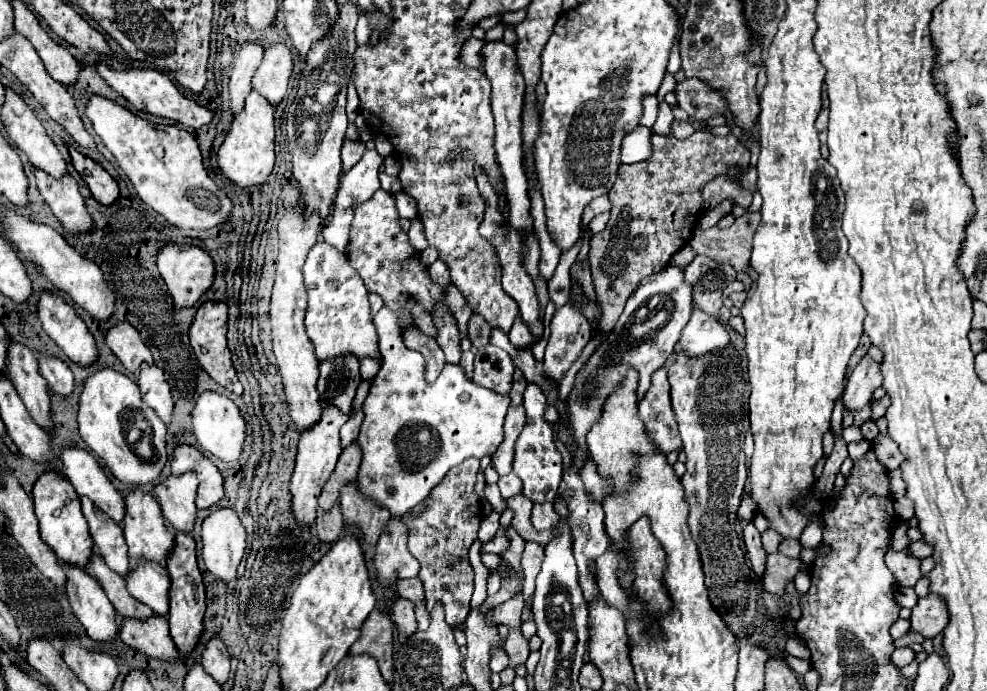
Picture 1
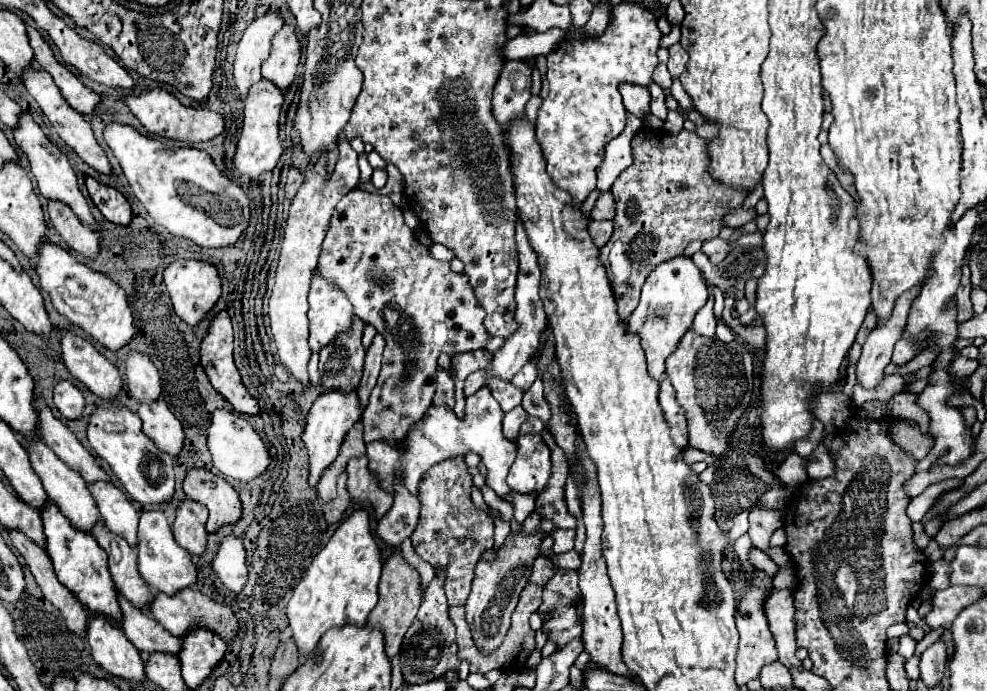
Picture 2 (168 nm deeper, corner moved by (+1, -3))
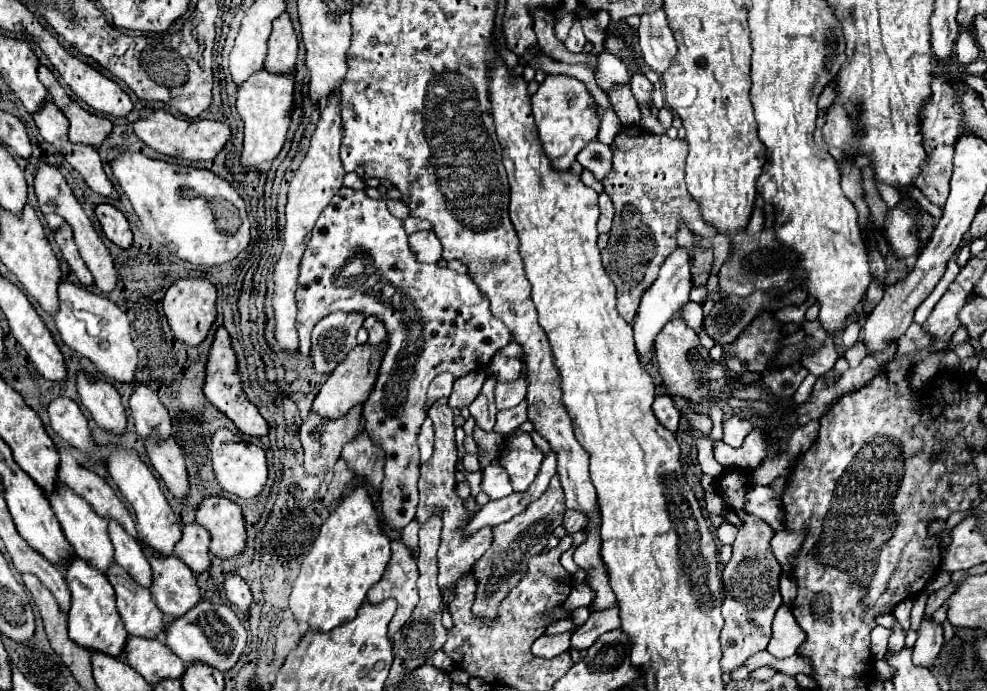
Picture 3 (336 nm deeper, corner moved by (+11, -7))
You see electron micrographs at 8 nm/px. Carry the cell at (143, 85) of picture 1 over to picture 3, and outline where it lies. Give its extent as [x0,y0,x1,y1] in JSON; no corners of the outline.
[134,111,230,161]

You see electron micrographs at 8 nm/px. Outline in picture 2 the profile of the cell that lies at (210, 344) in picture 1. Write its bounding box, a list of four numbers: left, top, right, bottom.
[200,311,260,415]

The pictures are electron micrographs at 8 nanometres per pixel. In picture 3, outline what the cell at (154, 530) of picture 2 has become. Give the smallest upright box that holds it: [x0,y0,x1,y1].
[146,555,200,619]

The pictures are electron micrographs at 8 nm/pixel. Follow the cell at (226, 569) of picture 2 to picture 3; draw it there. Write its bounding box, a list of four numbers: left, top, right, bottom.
[222,571,252,611]

